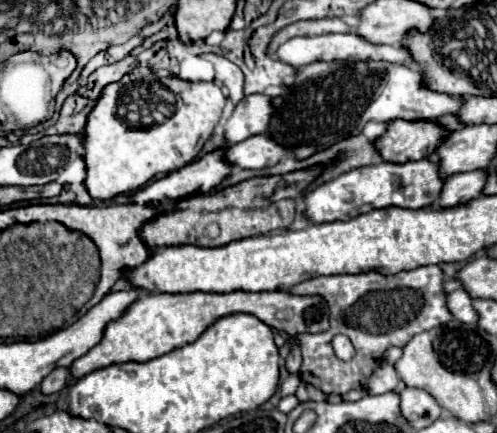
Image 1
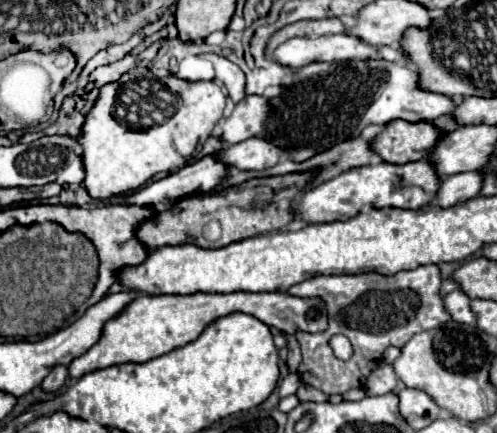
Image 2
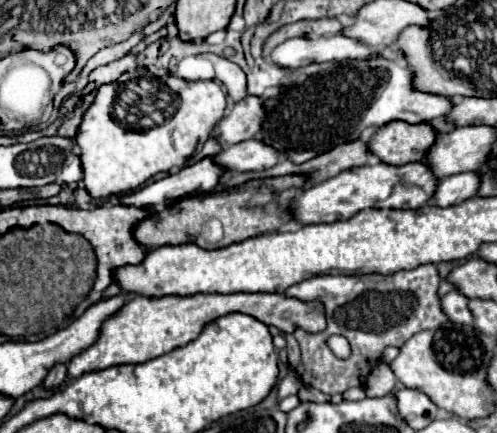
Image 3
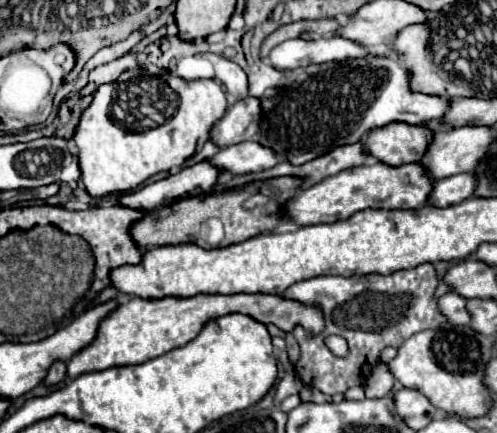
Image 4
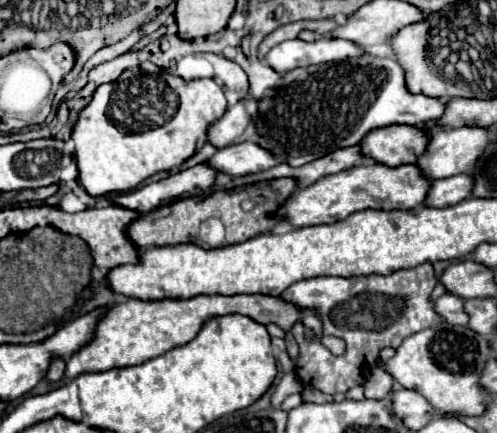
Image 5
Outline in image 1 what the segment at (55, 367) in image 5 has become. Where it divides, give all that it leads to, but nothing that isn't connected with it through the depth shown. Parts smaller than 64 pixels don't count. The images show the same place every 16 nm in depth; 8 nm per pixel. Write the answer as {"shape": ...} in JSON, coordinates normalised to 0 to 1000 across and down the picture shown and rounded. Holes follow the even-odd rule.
{"shape":[[[109,850],[80,887],[80,901],[89,910],[117,910],[125,905],[125,896],[133,891],[133,878],[137,878],[137,855],[133,850]]]}

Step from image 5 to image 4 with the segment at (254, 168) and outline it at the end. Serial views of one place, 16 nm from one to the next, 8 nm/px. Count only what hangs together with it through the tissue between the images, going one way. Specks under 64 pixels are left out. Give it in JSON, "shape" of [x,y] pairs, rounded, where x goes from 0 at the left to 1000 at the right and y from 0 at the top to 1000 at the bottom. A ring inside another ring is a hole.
{"shape":[[[495,323],[495,328],[439,346],[439,356],[423,365],[423,379],[439,388],[443,397],[499,402],[499,397],[523,397],[555,383],[559,365],[551,360],[543,342],[531,342],[519,328]]]}

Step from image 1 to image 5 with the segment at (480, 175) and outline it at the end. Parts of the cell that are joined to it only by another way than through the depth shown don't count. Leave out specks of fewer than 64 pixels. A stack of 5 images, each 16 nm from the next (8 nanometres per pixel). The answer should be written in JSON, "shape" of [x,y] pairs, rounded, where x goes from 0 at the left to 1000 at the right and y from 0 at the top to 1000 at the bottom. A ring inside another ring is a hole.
{"shape":[[[909,406],[909,416],[873,416],[861,434],[861,448],[853,457],[853,476],[869,480],[897,480],[909,471],[922,471],[926,462],[942,457],[942,406]]]}

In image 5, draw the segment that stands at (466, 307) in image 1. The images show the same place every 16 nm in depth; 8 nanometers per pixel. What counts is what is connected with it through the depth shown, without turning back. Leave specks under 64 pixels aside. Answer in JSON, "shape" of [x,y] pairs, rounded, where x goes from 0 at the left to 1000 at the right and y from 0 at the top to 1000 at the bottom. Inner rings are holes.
{"shape":[[[885,684],[877,697],[873,697],[873,716],[881,730],[889,730],[901,748],[909,753],[934,753],[942,744],[942,730],[934,730],[934,693],[926,693],[922,684]]]}

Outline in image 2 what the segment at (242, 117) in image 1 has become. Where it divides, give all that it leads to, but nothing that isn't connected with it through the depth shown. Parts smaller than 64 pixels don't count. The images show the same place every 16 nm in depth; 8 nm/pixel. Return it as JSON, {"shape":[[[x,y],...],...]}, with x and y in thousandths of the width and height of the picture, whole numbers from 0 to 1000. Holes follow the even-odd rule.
{"shape":[[[495,222],[471,245],[467,263],[443,286],[447,296],[443,323],[451,337],[463,337],[511,319],[523,305],[531,305],[535,277],[539,277],[539,231],[531,222]]]}

